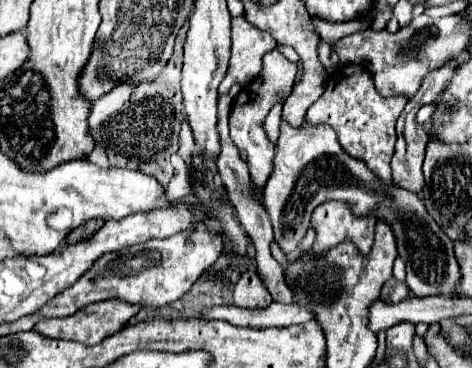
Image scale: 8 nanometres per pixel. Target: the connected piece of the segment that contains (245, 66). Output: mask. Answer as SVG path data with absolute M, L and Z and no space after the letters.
M245 16L233 18L233 46L229 72L225 74L219 86L219 94L227 94L233 84L249 84L261 70L263 54L267 54L275 46L277 42L269 34L249 24Z

